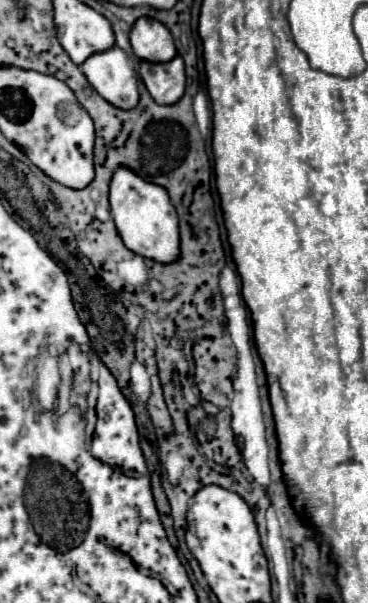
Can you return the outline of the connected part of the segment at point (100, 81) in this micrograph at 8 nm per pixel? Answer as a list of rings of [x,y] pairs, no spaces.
[[[119,46],[91,54],[81,64],[81,70],[91,86],[105,100],[109,100],[109,104],[123,110],[129,110],[137,104],[137,76],[127,54]]]

